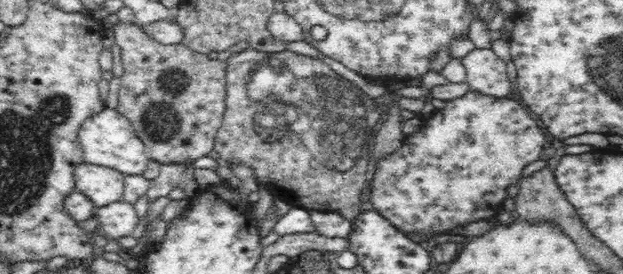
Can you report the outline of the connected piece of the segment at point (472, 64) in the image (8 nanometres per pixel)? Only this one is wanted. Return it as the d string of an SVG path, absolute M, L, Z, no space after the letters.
M474 48L459 59L466 72L466 82L475 92L488 96L504 97L510 93L507 63L492 52L491 48Z

